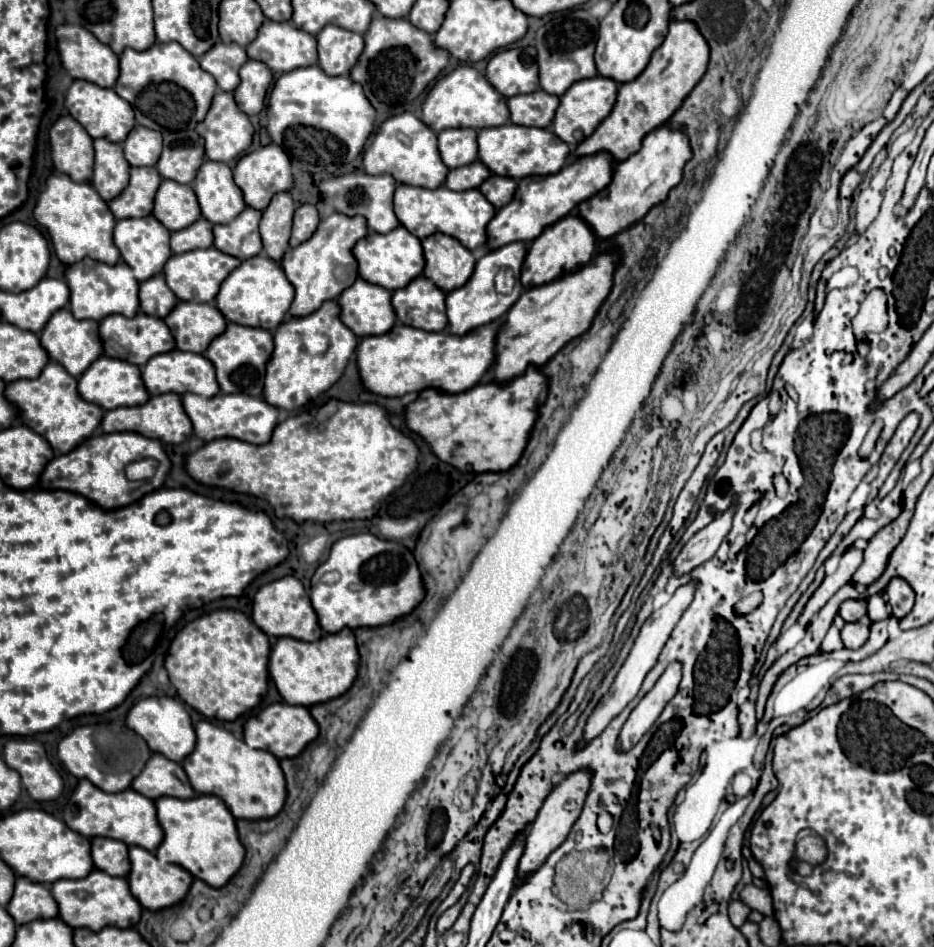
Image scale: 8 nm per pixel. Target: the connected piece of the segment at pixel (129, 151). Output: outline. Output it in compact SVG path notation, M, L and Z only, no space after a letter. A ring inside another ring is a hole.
M135 125L123 141L123 153L129 165L155 165L161 155L161 133Z

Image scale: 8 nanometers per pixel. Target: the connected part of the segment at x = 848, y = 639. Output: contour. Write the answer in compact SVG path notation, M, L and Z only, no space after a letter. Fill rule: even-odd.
M859 621L859 623L845 623L841 629L841 639L847 649L857 649L861 647L869 637L869 625Z

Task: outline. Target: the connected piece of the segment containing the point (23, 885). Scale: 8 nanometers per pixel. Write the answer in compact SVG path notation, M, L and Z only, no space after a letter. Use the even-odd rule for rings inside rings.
M19 877L15 881L13 897L7 903L7 911L15 919L17 925L23 925L23 923L31 923L35 919L57 917L57 903L45 885Z

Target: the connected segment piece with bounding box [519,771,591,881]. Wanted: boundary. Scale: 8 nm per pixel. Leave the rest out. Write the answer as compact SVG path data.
M575 771L575 773L567 775L549 793L549 797L543 801L543 807L539 809L539 813L537 813L537 817L535 817L531 829L529 829L527 847L525 847L525 853L523 853L521 861L519 861L519 881L527 873L535 871L547 859L547 855L565 841L565 837L569 835L573 823L577 821L577 817L579 817L579 813L583 809L583 803L585 803L585 797L587 797L589 787L591 787L591 771Z

